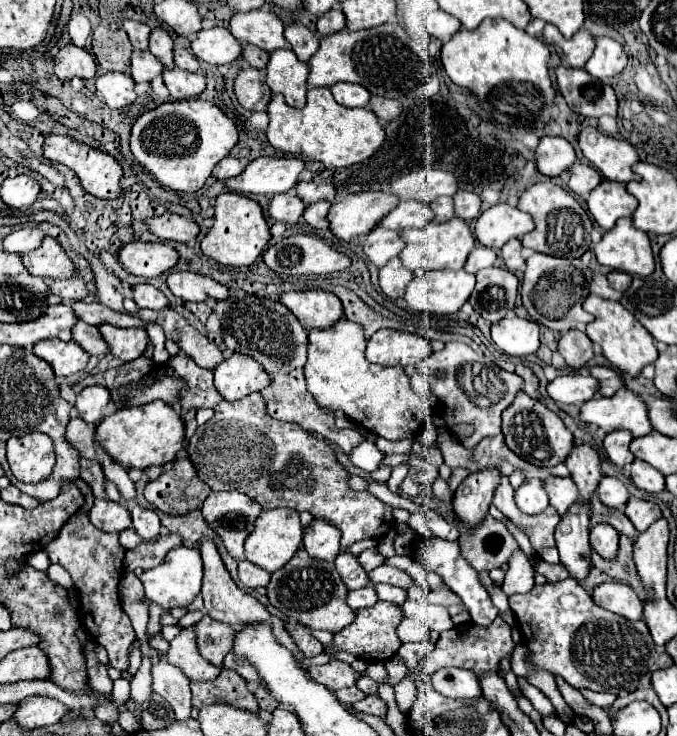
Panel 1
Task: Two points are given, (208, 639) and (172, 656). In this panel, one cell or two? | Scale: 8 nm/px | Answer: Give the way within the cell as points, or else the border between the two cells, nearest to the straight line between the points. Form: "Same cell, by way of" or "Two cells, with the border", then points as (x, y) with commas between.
Two cells, with the border (193, 628), (200, 655), (220, 669)

